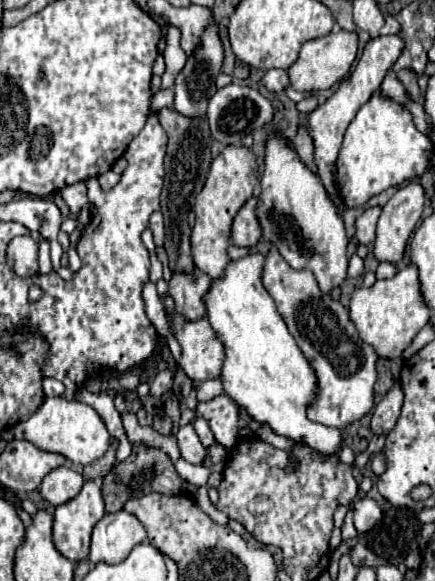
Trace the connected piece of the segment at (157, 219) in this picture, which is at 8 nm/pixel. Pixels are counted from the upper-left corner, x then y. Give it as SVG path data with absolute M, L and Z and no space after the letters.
M157 211L157 213L151 215L149 229L153 231L155 245L157 245L157 247L163 247L163 237L165 237L165 233L163 233L163 215L161 215L161 211Z

